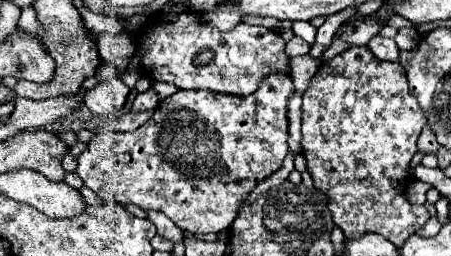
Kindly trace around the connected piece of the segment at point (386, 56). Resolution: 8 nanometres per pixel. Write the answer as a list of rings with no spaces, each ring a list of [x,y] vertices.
[[[377,35],[375,39],[371,39],[369,49],[381,61],[397,61],[399,59],[399,47],[397,47],[397,43],[393,39],[385,39],[381,35]]]

